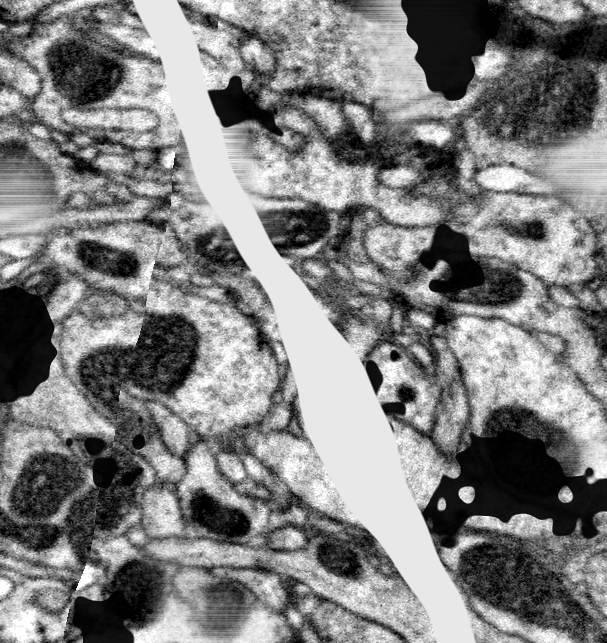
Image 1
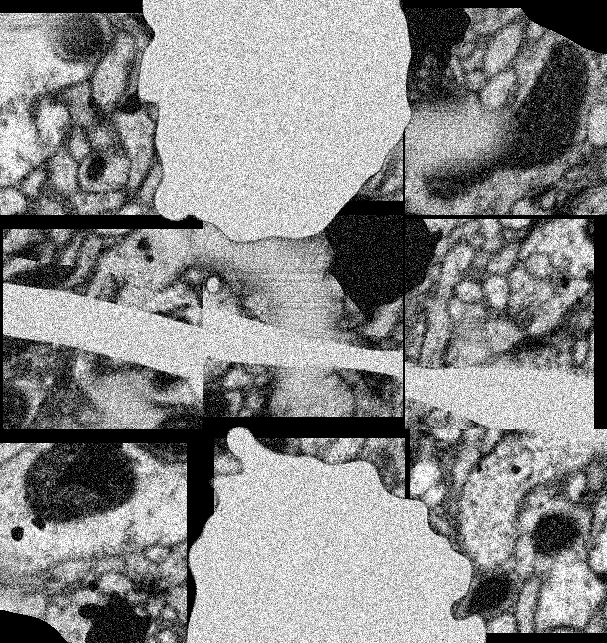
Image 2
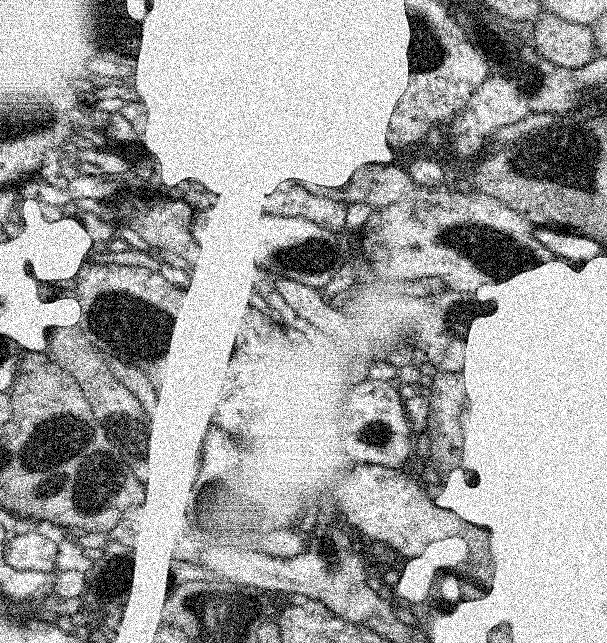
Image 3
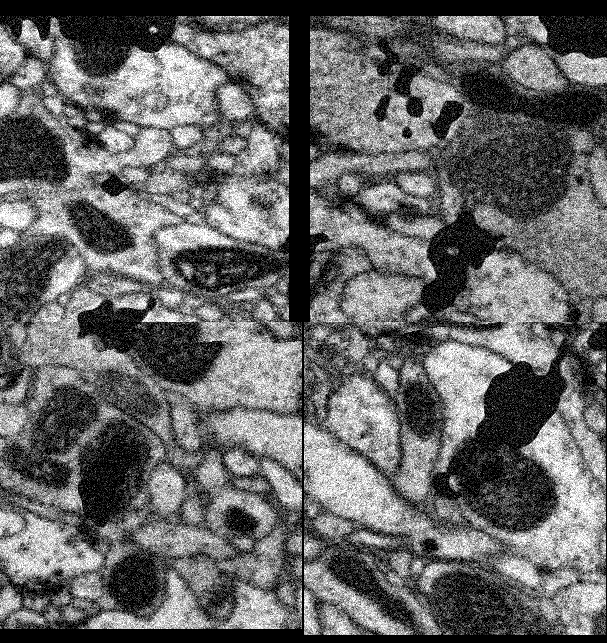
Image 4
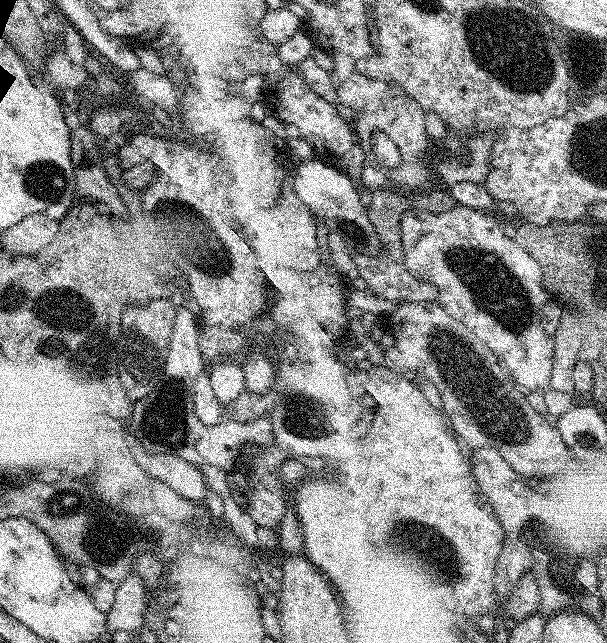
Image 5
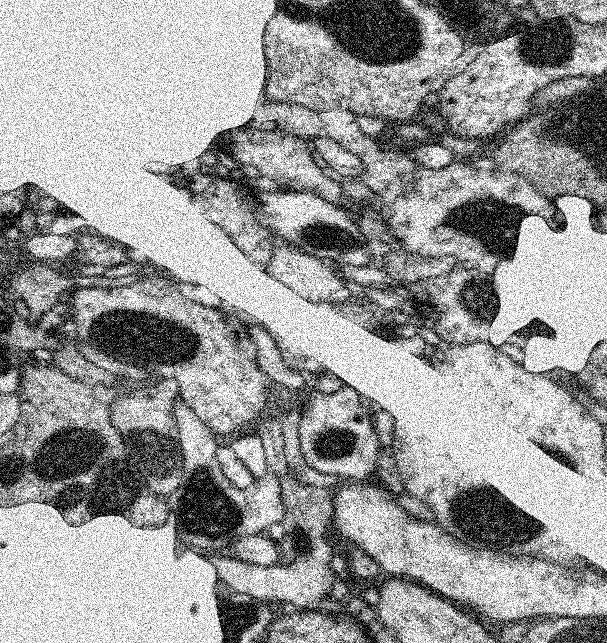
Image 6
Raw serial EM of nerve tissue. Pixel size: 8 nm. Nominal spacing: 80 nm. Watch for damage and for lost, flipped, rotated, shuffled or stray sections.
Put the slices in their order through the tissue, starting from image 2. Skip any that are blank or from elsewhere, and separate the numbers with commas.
2, 4, 1, 3, 6, 5

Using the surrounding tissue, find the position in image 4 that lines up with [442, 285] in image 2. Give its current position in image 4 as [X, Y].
[200, 187]

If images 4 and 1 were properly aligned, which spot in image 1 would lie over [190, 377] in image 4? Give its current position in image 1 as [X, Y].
[171, 391]

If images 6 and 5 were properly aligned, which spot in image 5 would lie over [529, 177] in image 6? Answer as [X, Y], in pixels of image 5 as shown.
[533, 259]

